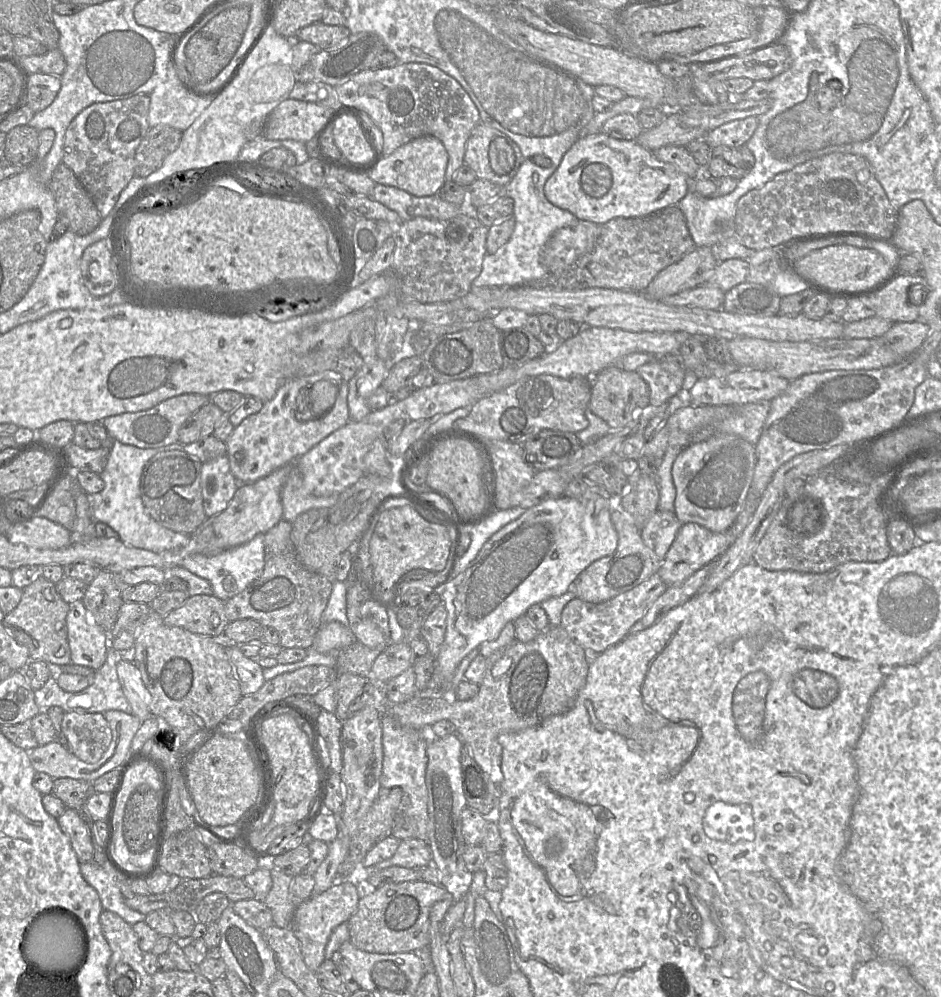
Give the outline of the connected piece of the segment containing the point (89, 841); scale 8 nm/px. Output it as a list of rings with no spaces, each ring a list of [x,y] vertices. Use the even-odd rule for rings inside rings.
[[[66,808],[57,818],[61,830],[69,837],[73,850],[80,863],[91,862],[95,855],[95,846],[91,825],[85,821],[82,810]]]

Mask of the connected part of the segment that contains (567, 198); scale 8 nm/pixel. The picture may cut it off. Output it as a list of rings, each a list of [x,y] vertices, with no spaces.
[[[603,132],[578,138],[564,154],[556,171],[544,185],[546,198],[581,221],[602,225],[613,218],[643,217],[675,206],[689,190],[689,178],[675,166],[659,161],[653,152],[637,141],[621,140]]]

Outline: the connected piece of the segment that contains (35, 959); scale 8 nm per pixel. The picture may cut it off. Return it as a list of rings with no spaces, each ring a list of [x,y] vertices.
[[[62,911],[42,915],[28,925],[22,941],[22,956],[24,953],[40,969],[65,970],[65,974],[77,977],[77,965],[82,964],[87,955],[85,926],[74,913]]]

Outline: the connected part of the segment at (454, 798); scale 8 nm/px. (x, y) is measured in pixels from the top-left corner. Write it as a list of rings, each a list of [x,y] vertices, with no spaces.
[[[451,734],[440,738],[435,738],[427,744],[427,767],[425,774],[426,787],[428,792],[428,826],[427,842],[432,852],[433,865],[440,871],[441,886],[451,895],[454,902],[465,897],[472,883],[473,873],[467,870],[463,853],[467,847],[461,830],[461,813],[467,808],[467,802],[464,795],[462,772],[460,765],[460,755],[463,747],[463,741],[458,734]]]

